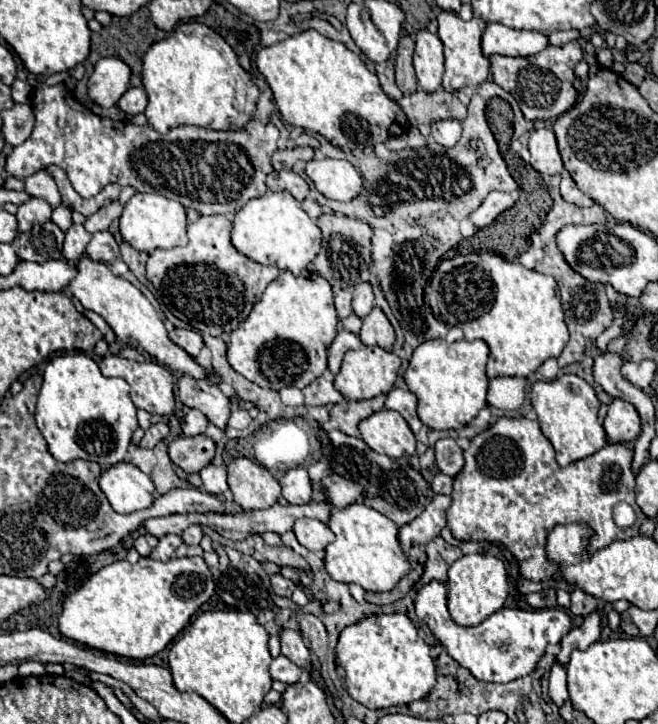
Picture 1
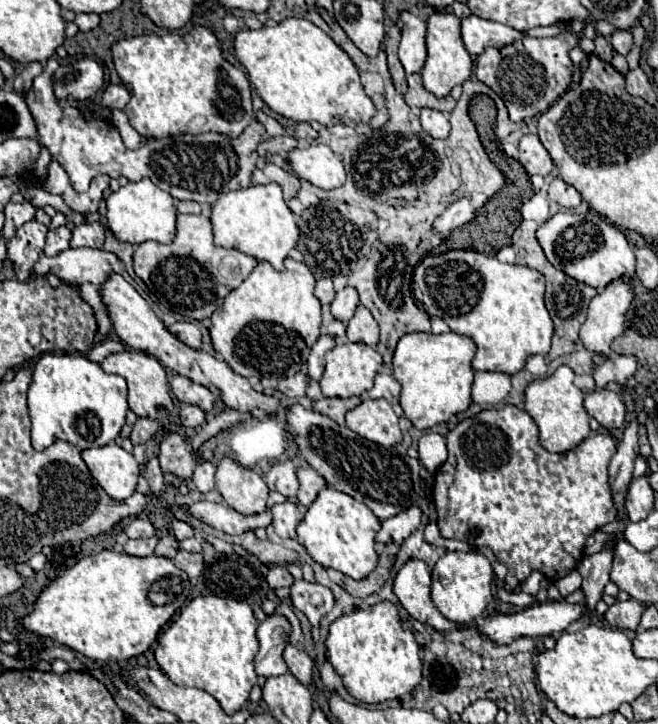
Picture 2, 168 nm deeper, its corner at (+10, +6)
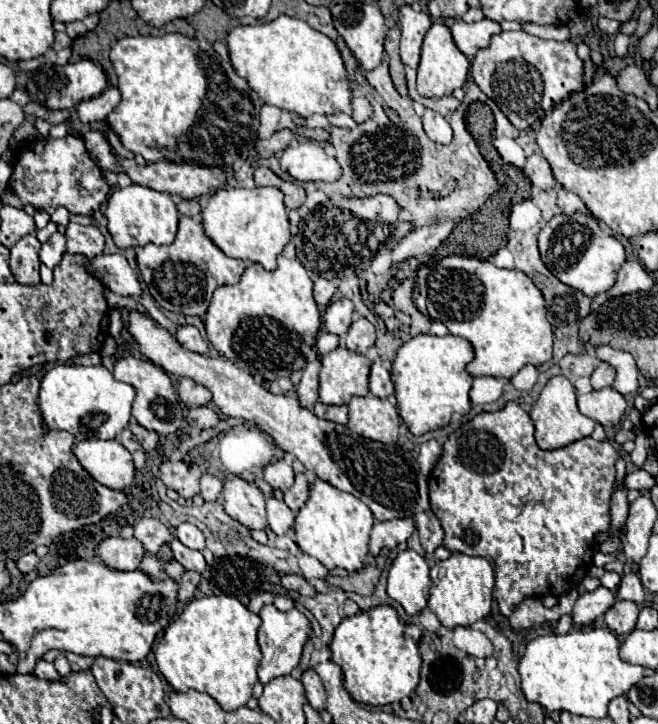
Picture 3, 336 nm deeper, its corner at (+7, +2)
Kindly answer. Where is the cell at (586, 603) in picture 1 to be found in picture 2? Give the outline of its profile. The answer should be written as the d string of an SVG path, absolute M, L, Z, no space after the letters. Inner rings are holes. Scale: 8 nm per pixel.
M573 571L573 573L565 575L563 579L559 579L555 585L557 585L559 593L561 593L563 597L567 597L567 595L571 595L573 591L577 591L577 589L581 587L581 575L579 575L577 571Z

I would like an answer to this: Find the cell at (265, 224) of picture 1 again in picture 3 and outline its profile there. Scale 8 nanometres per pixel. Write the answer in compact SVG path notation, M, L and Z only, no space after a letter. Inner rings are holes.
M232 187L214 193L208 205L202 209L202 225L212 243L218 245L228 257L260 263L268 271L276 269L278 255L282 255L284 247L292 239L290 221L284 207L284 193L272 187Z

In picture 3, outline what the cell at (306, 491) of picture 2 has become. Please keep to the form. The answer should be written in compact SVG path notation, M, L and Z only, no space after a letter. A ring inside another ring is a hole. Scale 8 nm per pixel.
M298 473L296 475L296 483L284 493L284 503L296 513L308 501L308 493L310 493L310 481L306 479L304 473Z

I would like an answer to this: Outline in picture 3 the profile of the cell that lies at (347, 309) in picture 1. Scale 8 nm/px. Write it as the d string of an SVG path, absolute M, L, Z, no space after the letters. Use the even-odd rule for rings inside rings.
M322 277L314 281L314 299L318 305L328 305L332 301L334 293L336 293L336 287L332 281L322 279Z

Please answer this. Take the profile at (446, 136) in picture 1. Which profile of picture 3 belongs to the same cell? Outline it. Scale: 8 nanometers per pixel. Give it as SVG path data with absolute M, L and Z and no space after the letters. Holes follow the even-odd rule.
M426 109L426 113L422 115L422 123L424 123L426 135L432 141L442 143L442 145L448 145L452 141L452 127L448 125L448 121L440 113Z

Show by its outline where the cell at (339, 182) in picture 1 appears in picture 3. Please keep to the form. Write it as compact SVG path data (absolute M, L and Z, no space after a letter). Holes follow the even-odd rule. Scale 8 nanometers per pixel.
M296 141L282 151L280 165L298 181L338 181L340 165L312 141Z

